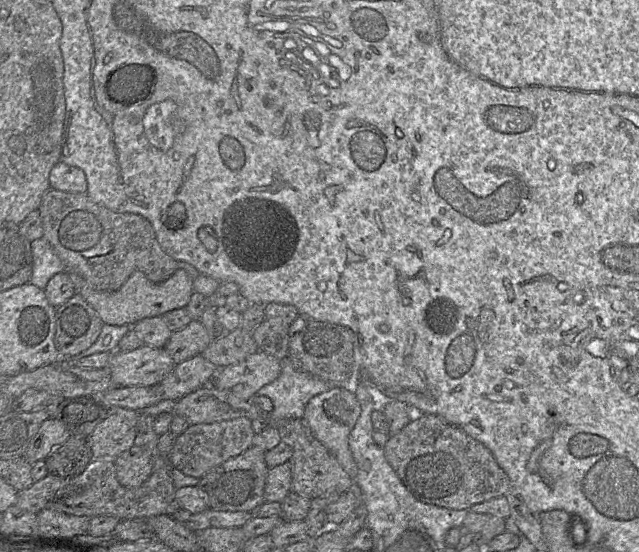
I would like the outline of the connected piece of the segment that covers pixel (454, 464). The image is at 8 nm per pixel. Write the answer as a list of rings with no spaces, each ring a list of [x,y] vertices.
[[[415,413],[401,431],[389,435],[383,448],[402,483],[424,503],[463,510],[512,492],[509,477],[491,451],[438,415]]]

